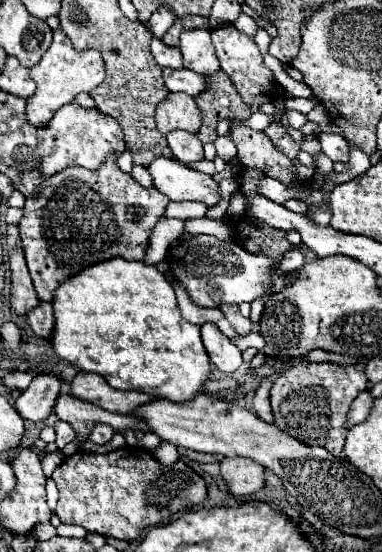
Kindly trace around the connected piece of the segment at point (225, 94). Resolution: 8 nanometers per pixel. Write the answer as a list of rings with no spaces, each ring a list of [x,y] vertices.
[[[222,70],[216,74],[206,76],[208,90],[196,96],[196,104],[202,112],[202,126],[198,130],[198,138],[206,143],[213,143],[217,139],[216,124],[224,118],[250,118],[250,108],[242,102],[240,94],[236,92],[234,82]]]

